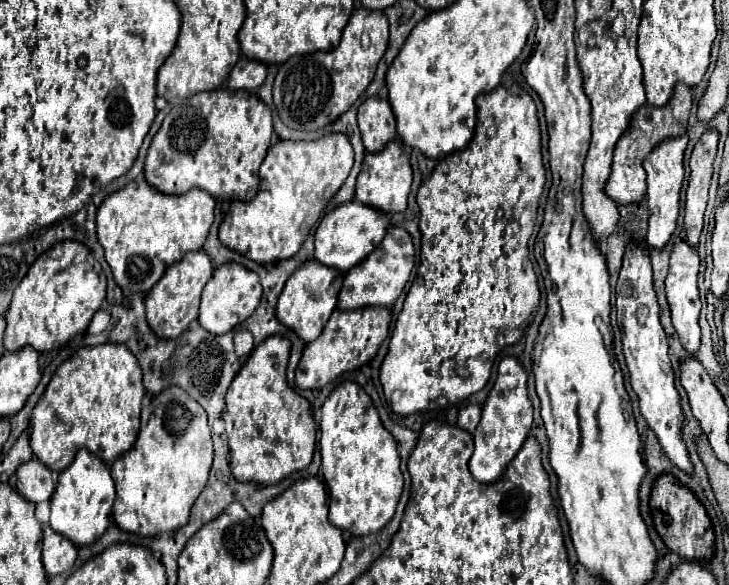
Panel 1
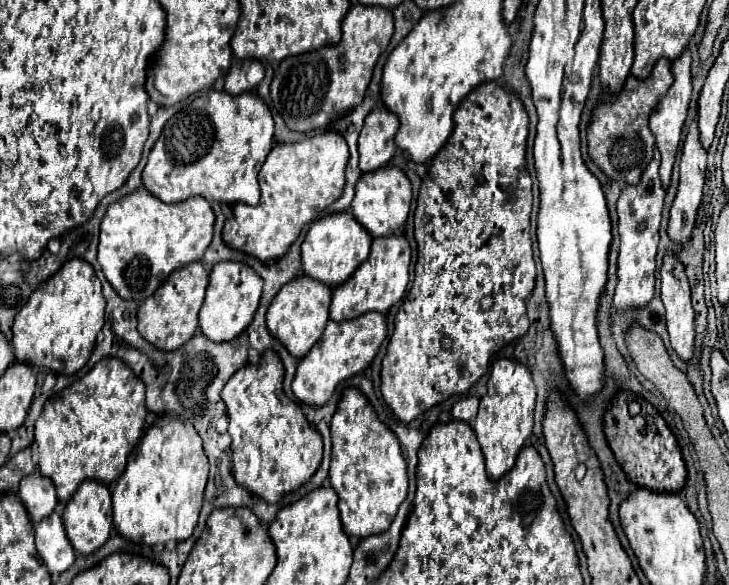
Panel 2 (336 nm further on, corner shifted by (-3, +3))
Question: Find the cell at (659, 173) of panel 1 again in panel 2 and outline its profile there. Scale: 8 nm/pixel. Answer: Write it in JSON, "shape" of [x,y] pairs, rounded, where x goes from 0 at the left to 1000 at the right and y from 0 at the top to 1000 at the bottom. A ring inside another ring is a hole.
{"shape":[[[941,85],[936,99],[922,106],[922,126],[925,126],[925,144],[919,147],[916,161],[903,174],[903,181],[892,195],[892,222],[900,236],[900,253],[908,263],[908,280],[905,280],[905,304],[908,304],[908,321],[914,325],[919,315],[919,297],[922,284],[930,263],[933,236],[936,236],[936,215],[944,202],[944,178],[947,178],[947,161],[949,161],[949,144],[947,144],[947,89]]]}

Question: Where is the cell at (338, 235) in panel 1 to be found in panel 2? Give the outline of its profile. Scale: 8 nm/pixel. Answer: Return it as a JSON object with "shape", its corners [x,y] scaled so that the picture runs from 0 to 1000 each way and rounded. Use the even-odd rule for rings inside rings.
{"shape":[[[480,362],[450,366],[425,386],[420,410],[414,414],[417,468],[422,468],[425,475],[433,475],[455,492],[466,489],[505,441],[508,417],[510,417],[508,400],[502,400],[502,393],[497,393],[497,386],[491,386],[491,376]]]}

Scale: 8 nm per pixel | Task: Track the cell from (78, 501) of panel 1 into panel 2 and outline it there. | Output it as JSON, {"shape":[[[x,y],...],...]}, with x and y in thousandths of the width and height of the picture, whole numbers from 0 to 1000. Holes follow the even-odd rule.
{"shape":[[[112,824],[112,831],[107,831],[107,838],[102,841],[102,851],[88,862],[85,892],[102,940],[107,940],[110,947],[126,947],[129,940],[134,940],[151,920],[154,906],[154,858],[148,831],[140,831],[137,824]]]}

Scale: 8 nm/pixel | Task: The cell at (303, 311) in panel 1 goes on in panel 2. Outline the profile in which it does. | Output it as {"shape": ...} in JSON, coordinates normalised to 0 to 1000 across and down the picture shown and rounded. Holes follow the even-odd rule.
{"shape":[[[420,468],[403,475],[403,482],[395,482],[376,506],[376,516],[368,526],[368,561],[379,578],[387,581],[387,588],[395,595],[395,602],[403,612],[409,615],[417,612],[425,602],[425,595],[439,581],[444,557],[450,550],[453,513],[455,513],[455,492]]]}

